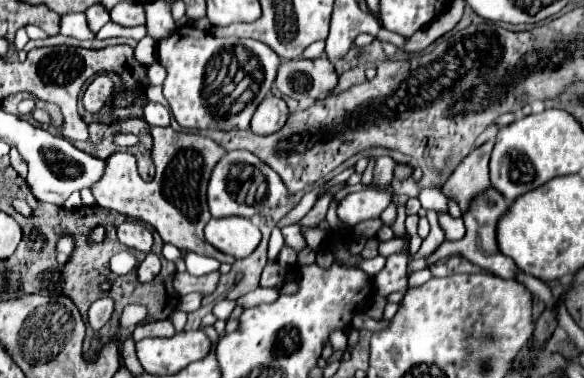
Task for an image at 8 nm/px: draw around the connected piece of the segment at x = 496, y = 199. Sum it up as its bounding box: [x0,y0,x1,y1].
[429,186,521,280]

